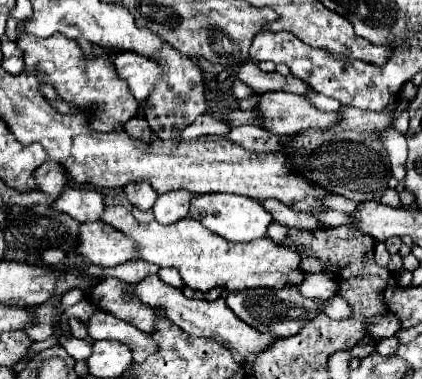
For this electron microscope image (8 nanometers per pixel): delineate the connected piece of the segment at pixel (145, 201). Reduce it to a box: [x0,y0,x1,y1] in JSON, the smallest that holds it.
[125,183,157,211]

